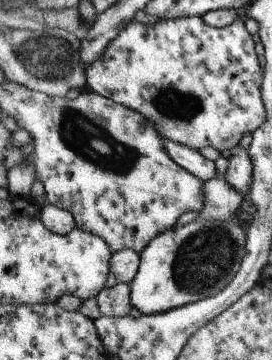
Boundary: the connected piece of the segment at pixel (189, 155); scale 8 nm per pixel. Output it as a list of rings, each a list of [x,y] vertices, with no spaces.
[[[166,138],[163,139],[163,147],[168,156],[180,168],[187,170],[192,176],[198,177],[202,182],[217,177],[214,163],[202,157],[197,150],[172,142]]]

